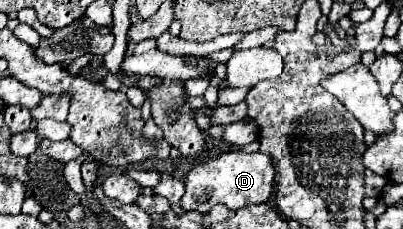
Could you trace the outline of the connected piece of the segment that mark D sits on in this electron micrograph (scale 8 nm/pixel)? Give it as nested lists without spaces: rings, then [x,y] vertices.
[[[230,151],[218,157],[206,159],[194,165],[184,177],[184,197],[180,205],[186,211],[206,213],[214,205],[222,203],[228,209],[240,209],[252,203],[264,203],[272,195],[274,189],[274,165],[266,153],[244,153],[244,151]]]

